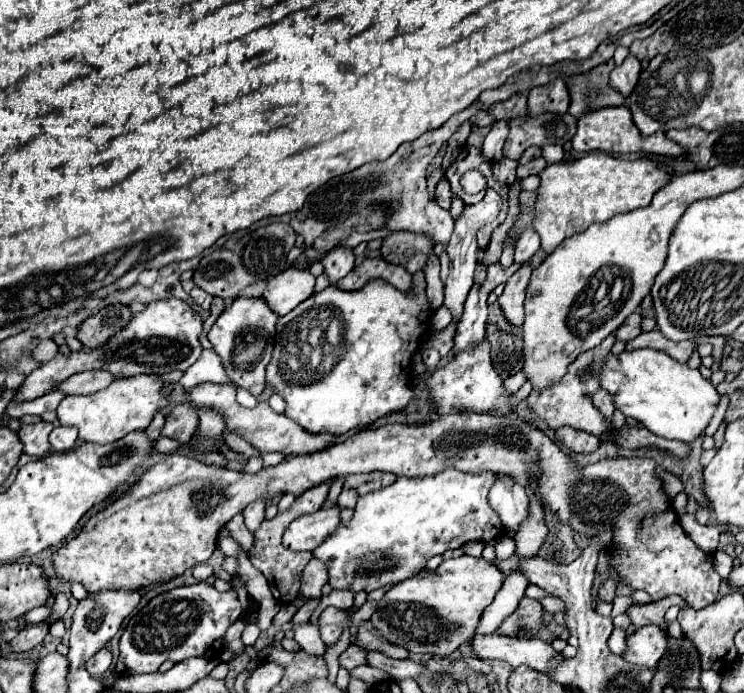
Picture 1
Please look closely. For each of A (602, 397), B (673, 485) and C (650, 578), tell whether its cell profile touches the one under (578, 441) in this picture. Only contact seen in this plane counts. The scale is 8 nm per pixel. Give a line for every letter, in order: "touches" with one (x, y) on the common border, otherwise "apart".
A: apart
B: apart
C: touches (561, 445)

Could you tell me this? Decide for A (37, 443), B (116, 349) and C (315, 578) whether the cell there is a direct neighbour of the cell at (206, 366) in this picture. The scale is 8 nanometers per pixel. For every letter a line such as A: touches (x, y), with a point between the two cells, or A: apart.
A: apart
B: touches (195, 361)
C: apart

